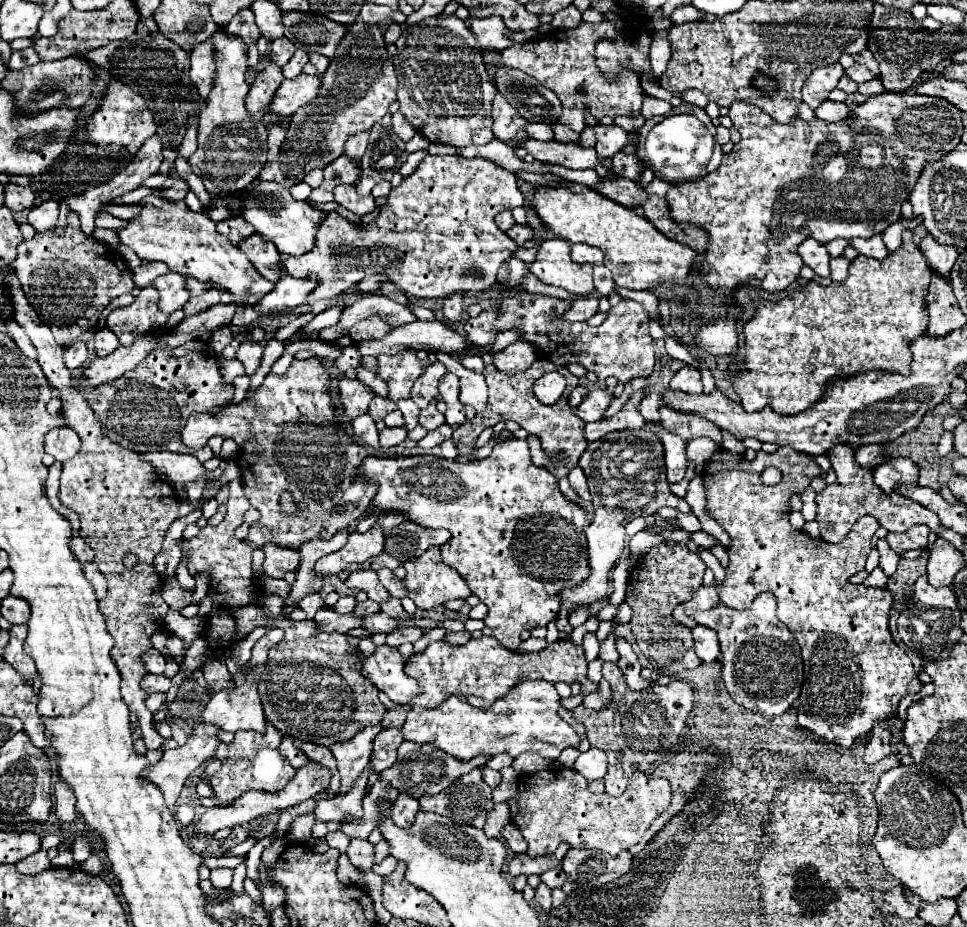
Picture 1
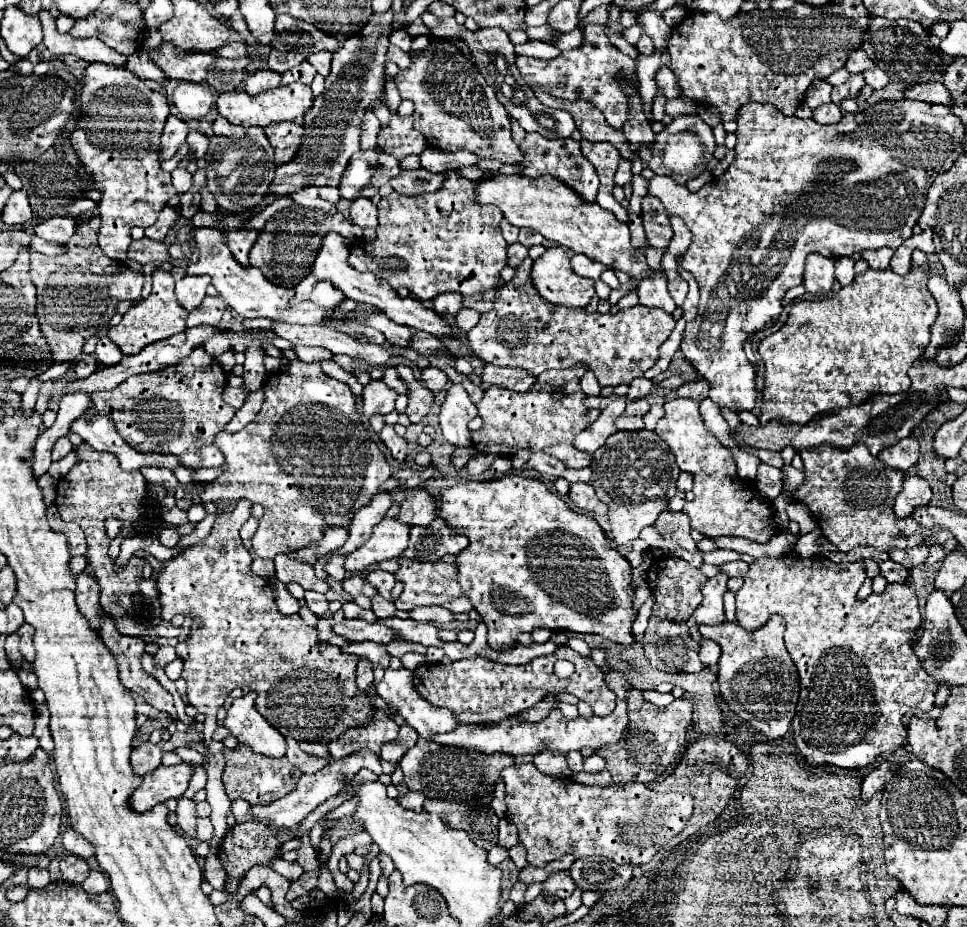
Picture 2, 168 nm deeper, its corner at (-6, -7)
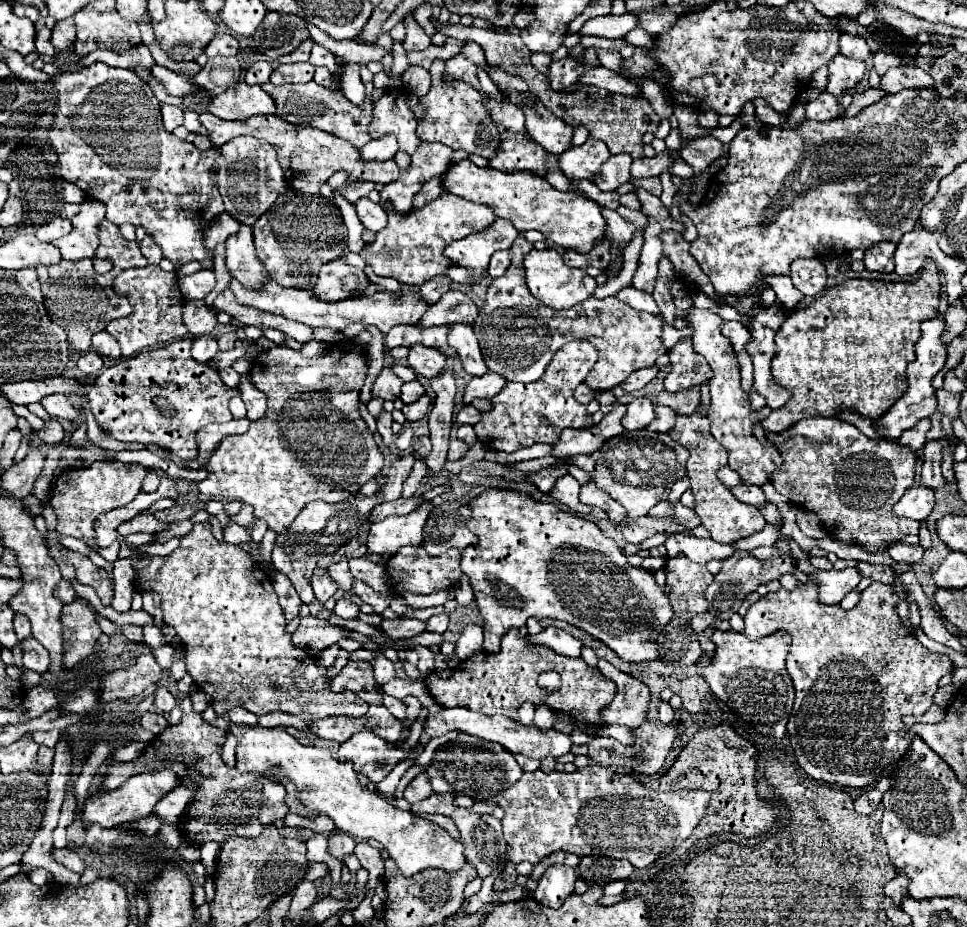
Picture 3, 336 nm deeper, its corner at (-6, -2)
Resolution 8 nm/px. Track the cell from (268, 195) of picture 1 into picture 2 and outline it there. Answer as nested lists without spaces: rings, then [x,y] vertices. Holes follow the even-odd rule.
[[[327,233],[323,237],[323,243],[315,255],[315,261],[311,265],[311,273],[319,279],[325,279],[325,281],[331,281],[337,289],[343,291],[345,297],[351,297],[355,301],[363,301],[363,303],[369,303],[373,307],[377,307],[379,311],[383,311],[389,319],[393,319],[395,323],[403,323],[403,325],[411,325],[411,327],[417,327],[417,329],[423,329],[435,337],[459,337],[457,331],[451,329],[449,321],[445,321],[443,317],[439,317],[433,309],[429,309],[427,305],[423,305],[421,301],[417,299],[399,299],[399,295],[395,293],[395,289],[391,289],[385,281],[379,281],[375,275],[369,275],[369,273],[359,273],[357,269],[351,269],[347,265],[347,253],[349,251],[349,243],[343,235],[339,233]]]

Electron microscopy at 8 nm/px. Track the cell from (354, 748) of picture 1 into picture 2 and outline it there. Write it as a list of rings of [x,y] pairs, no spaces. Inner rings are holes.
[[[375,709],[375,717],[369,725],[353,727],[351,731],[343,733],[335,743],[329,743],[329,753],[335,761],[353,755],[355,751],[369,749],[379,755],[381,745],[395,741],[398,737],[399,726],[389,714],[382,709]]]

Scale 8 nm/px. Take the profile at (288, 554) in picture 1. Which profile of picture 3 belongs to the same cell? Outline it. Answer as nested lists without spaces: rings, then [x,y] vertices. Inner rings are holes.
[[[313,576],[311,586],[319,602],[327,602],[339,590],[339,586],[335,586],[335,580],[331,576]]]

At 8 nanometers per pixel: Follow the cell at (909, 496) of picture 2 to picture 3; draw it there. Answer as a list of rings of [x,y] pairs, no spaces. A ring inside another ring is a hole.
[[[913,486],[909,488],[903,498],[893,506],[893,512],[897,516],[905,516],[917,522],[923,522],[931,510],[935,506],[935,498],[933,498],[933,490],[929,490],[927,486]]]

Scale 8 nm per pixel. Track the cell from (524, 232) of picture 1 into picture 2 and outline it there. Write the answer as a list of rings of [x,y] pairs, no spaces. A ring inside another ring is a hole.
[[[513,243],[513,245],[509,245],[509,249],[507,249],[507,257],[509,257],[509,265],[511,267],[519,267],[521,263],[523,263],[523,259],[527,257],[527,247],[525,245],[521,245],[521,243]]]

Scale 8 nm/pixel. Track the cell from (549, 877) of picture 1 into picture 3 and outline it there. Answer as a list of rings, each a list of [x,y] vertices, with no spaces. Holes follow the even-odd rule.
[[[555,864],[547,868],[543,878],[539,880],[533,898],[547,908],[559,908],[565,902],[565,898],[573,892],[573,884],[575,870],[565,864]]]

